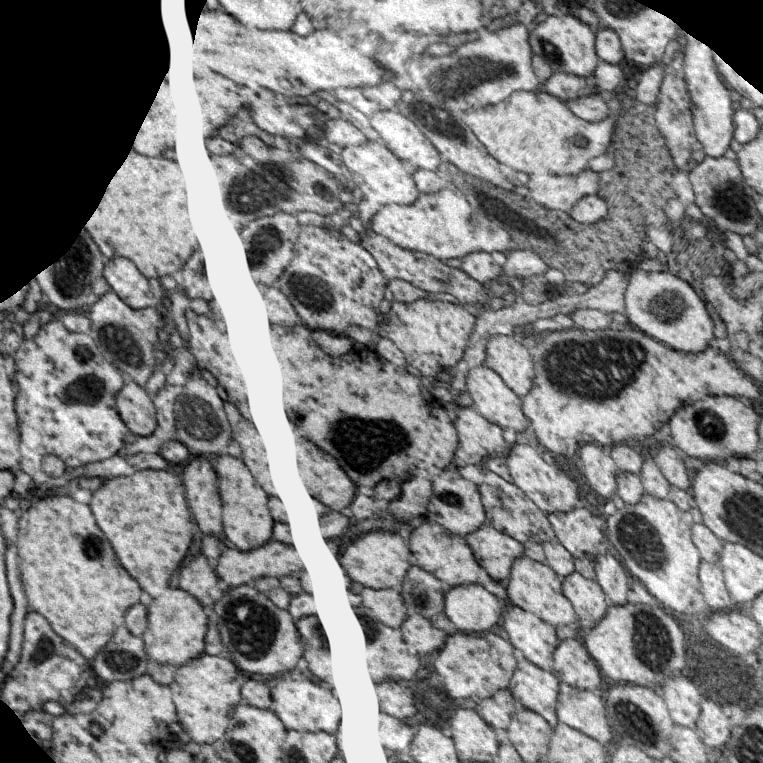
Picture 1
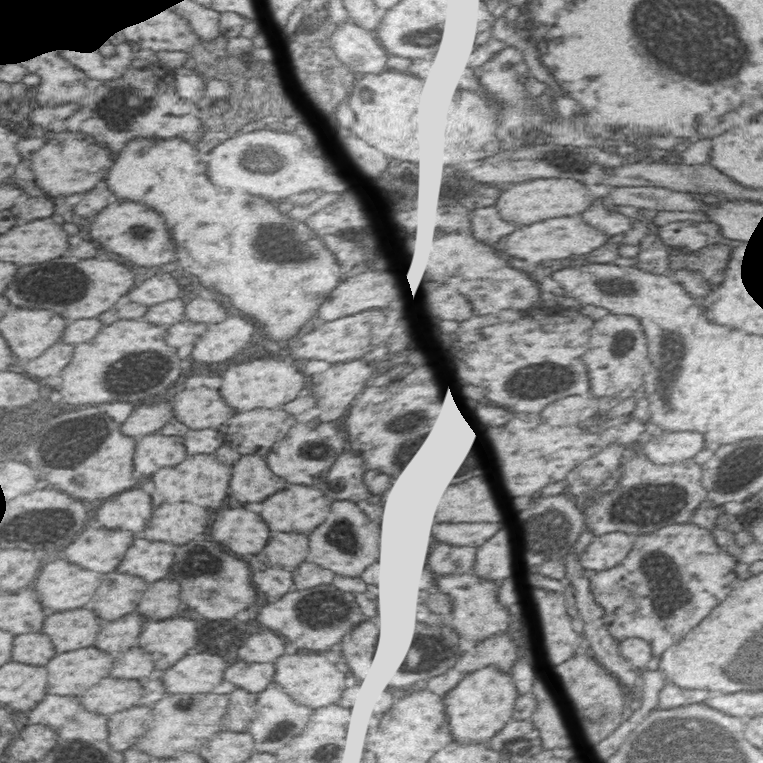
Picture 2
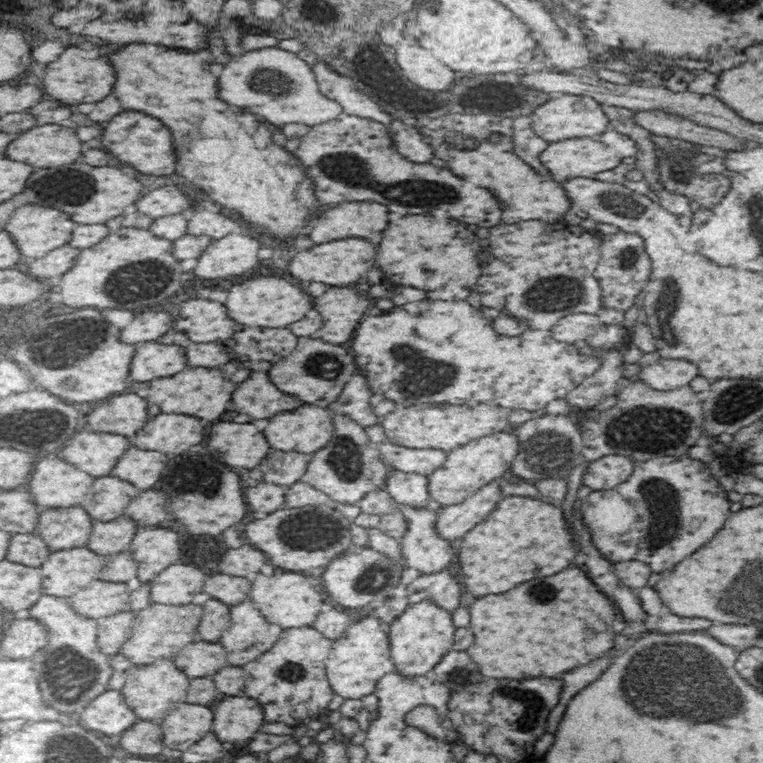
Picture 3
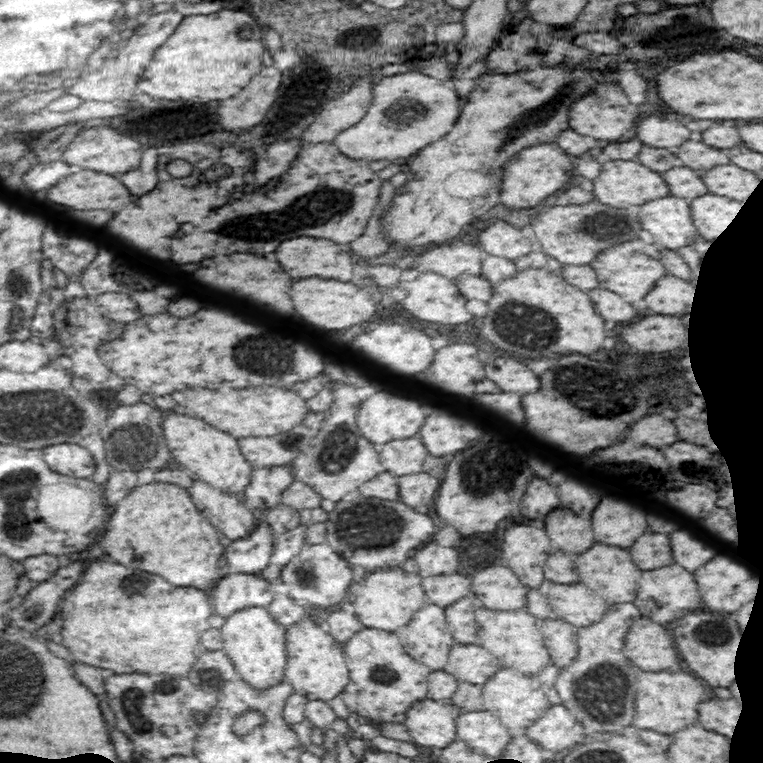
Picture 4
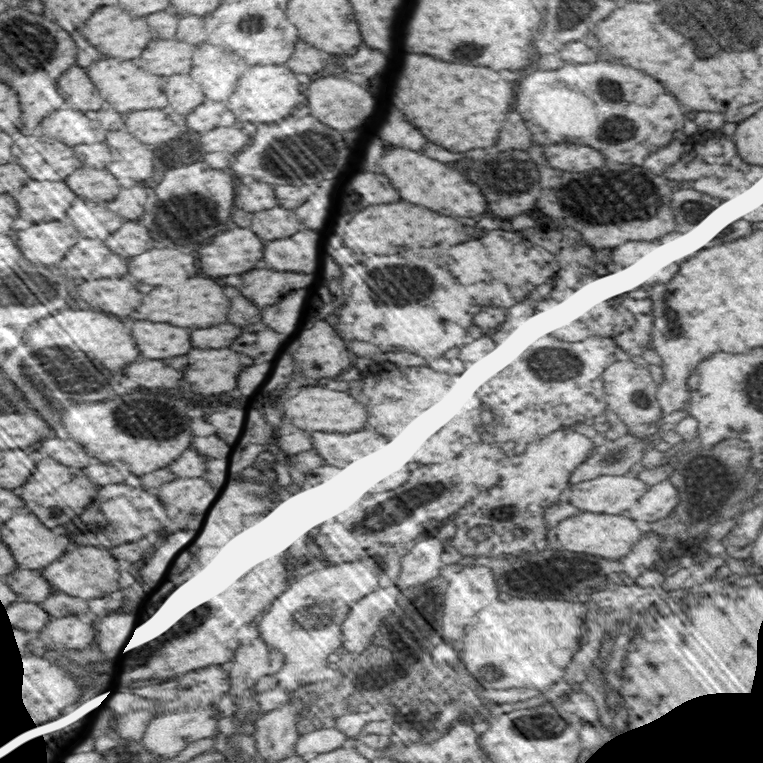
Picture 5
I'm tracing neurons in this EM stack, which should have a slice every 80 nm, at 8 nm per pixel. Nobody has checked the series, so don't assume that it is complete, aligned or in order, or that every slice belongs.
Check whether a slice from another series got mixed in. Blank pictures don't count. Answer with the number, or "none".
none

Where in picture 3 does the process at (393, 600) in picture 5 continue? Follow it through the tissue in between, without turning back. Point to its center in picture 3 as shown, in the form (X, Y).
(332, 86)

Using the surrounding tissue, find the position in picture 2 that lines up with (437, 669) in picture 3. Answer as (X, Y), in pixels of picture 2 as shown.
(498, 742)

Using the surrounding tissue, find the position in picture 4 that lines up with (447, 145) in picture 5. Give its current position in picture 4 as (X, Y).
(178, 485)

